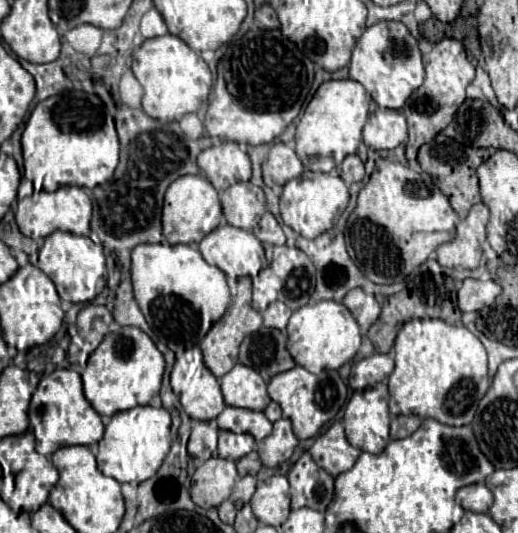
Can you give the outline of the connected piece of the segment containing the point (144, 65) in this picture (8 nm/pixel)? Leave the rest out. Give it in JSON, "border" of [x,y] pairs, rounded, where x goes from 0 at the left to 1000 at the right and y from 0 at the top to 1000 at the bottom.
{"border":[[[334,64],[280,75],[257,98],[257,139],[276,161],[276,206],[311,229],[349,225],[357,214],[380,210],[384,195],[400,188],[411,158],[396,113]]]}

